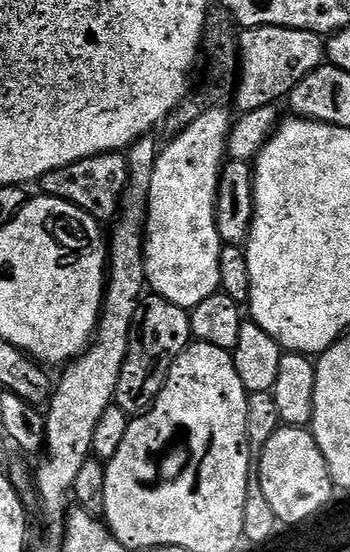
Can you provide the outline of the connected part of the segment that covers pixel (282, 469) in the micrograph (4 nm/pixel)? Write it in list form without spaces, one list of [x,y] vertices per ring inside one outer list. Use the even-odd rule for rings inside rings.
[[[282,425],[266,441],[262,457],[258,461],[258,474],[262,481],[262,494],[274,508],[274,517],[284,525],[295,525],[319,515],[334,498],[332,474],[318,449],[311,430]]]

